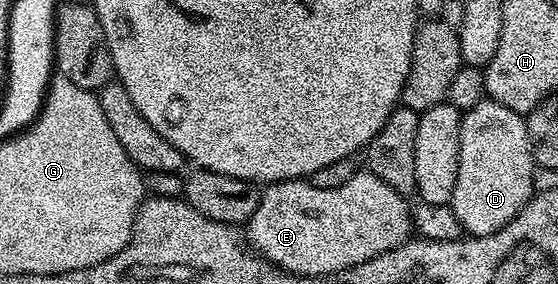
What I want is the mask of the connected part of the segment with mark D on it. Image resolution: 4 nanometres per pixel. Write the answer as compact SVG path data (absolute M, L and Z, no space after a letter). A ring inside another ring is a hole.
M491 99L467 110L462 116L458 147L458 183L454 183L450 202L465 234L485 237L497 233L516 218L518 211L534 196L533 172L528 123L521 114Z

